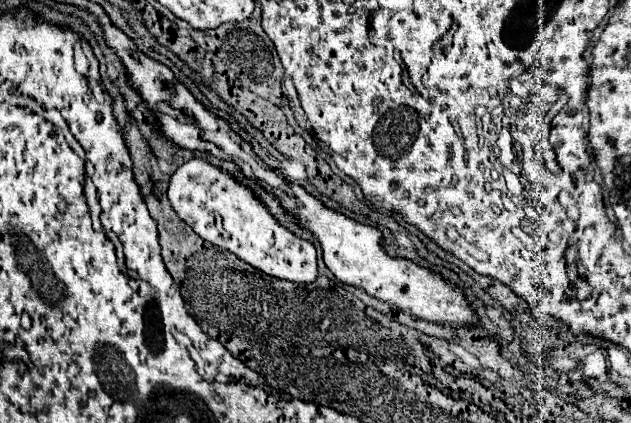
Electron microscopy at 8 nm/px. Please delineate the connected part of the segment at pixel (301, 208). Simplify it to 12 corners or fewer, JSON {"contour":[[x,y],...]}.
{"contour":[[298,184],[262,187],[318,238],[344,284],[448,326],[470,326],[458,288],[388,256],[378,228]]}

